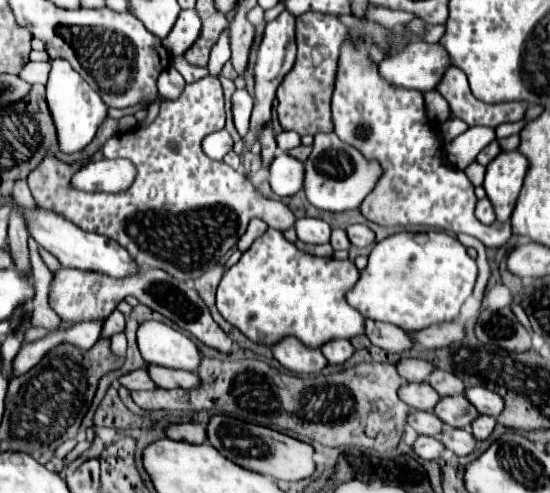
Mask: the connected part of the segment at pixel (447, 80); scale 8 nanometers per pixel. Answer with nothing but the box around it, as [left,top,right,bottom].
[437,68,525,128]

